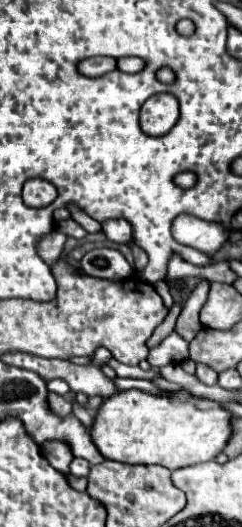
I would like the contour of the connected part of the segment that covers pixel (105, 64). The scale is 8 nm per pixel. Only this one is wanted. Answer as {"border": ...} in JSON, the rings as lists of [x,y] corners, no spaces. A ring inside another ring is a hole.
{"border":[[[90,57],[86,61],[82,61],[78,65],[80,73],[88,75],[88,77],[100,77],[100,75],[106,75],[110,71],[116,69],[116,59],[114,57]]]}

